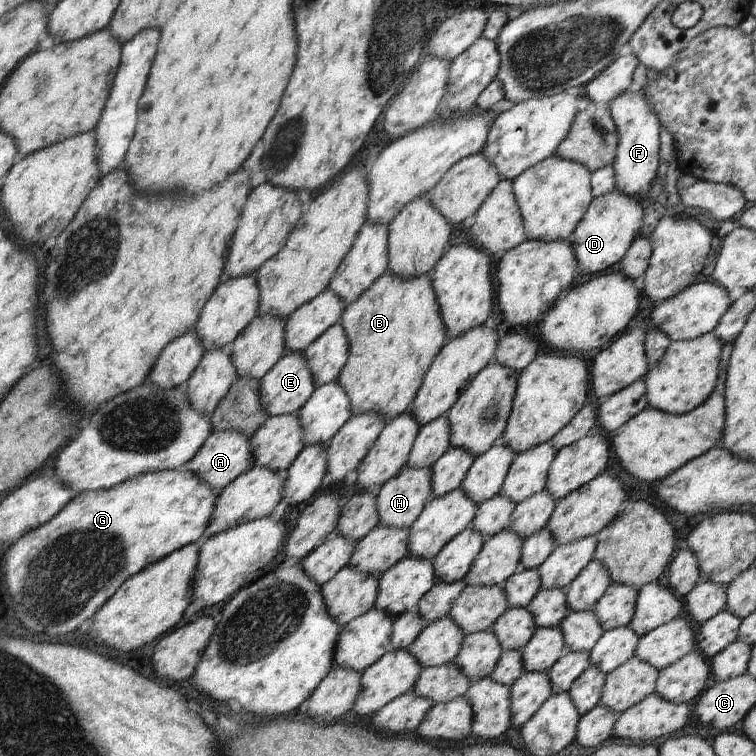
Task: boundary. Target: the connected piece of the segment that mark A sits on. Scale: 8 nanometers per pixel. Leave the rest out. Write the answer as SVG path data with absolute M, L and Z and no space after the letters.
M226 430L212 431L212 434L204 442L204 446L198 450L198 454L178 470L192 470L206 484L210 484L210 488L220 491L253 467L254 456L250 450L250 437L238 432L238 430Z

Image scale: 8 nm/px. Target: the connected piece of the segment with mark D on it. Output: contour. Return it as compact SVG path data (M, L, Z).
M617 189L602 197L593 198L582 221L567 239L573 247L578 270L595 275L596 272L604 272L608 267L622 262L624 254L643 226L646 206L642 200L626 197Z

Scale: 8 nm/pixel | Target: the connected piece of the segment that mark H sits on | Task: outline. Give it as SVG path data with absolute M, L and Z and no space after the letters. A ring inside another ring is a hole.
M404 466L398 475L376 491L376 511L382 527L410 529L431 497L431 467Z

